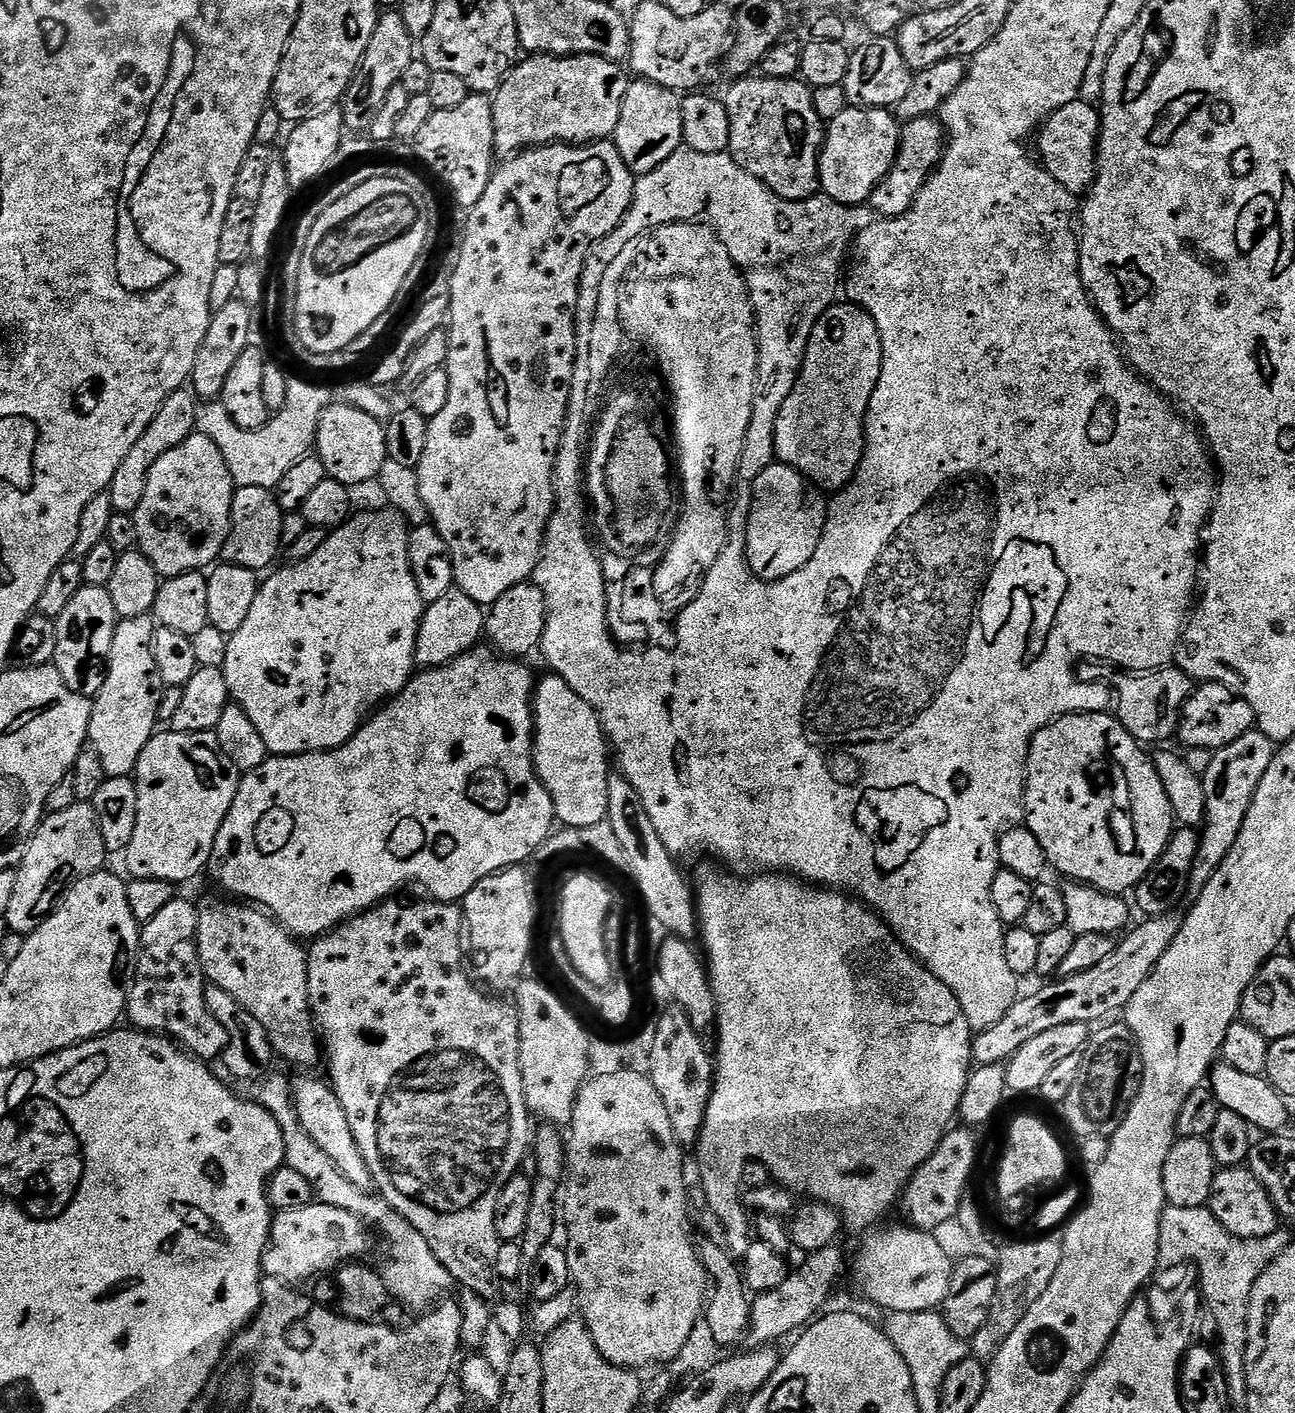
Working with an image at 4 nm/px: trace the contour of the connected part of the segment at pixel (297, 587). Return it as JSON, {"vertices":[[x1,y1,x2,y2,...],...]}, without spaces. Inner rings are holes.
{"vertices":[[357,511,341,528,328,532,326,542,322,542,322,546,318,546,318,550,314,550,310,558,289,563,287,565,289,568,277,567,271,573,273,576,261,583,258,594,254,598,254,606,250,606,250,615,246,618,246,622,242,622,237,632,228,637,226,662,223,666,228,695,238,707,246,710,246,718,254,722,254,727,258,729,258,734,262,734,262,742,266,742,271,755,297,756,307,752,328,752,332,748,342,746,358,731,373,709,397,696,414,675,416,662,414,650,418,638,418,626,421,618,424,617,426,605,422,594,418,594,418,582,414,582,414,574,410,570,409,525,399,512,387,511]]}

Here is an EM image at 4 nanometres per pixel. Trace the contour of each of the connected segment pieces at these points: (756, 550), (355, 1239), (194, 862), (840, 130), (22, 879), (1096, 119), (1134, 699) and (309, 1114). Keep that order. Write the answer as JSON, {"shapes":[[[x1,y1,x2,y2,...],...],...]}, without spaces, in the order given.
{"shapes":[[[774,462,770,466,766,466,766,470,762,470,762,474,758,474,756,480,751,481,752,488,752,513,748,516,748,525,746,524,746,559,753,576,757,576,759,580,785,580,790,574,794,574,798,570,807,568,810,558,814,558,814,550,818,550,818,542,824,533,824,527,828,521,828,504,819,496,817,489,809,482,807,478,798,470,794,470,788,464]],[[313,1202,302,1206,302,1210,276,1212,272,1218,272,1229,264,1251,263,1275,281,1280,289,1286,304,1286,315,1281,321,1274,332,1274,359,1261,372,1248,369,1225,346,1210]],[[157,731,146,742,136,763,138,823,126,853,128,876,161,880,183,886,208,867,214,842,230,806,242,773,218,746,215,732]],[[844,108,838,118,827,121,824,145,820,148,820,192,838,203,867,205,878,182,894,166,900,152,901,121,887,108]],[[77,802,70,810,48,812,29,840,32,841,16,868,18,883,14,885,10,910,3,916,8,931,23,937,52,915,64,893,76,881,101,871,105,867,104,859,110,856,102,842,102,830,98,830,96,812,88,802]],[[1078,99,1062,106,1040,125,1034,148,1040,151,1039,163,1054,178,1058,186,1077,198,1083,197,1096,177,1096,145,1100,142,1100,114,1095,104]],[[1165,666,1147,674,1120,674,1116,680,1116,696,1114,692,1114,715,1122,722,1124,729,1141,745,1156,744,1159,740,1168,740,1177,735,1180,726,1180,711,1184,708,1189,696,1194,691,1192,677,1185,674,1179,666]],[[300,1074,293,1079,292,1101,298,1114,298,1122,314,1143,322,1149,322,1154,342,1170,342,1178,348,1179,358,1190,371,1193,374,1185,370,1168,366,1166,366,1158,362,1158,362,1150,358,1150,358,1142,354,1142,354,1133,350,1130,350,1122,346,1119,346,1110,342,1110,342,1102,338,1102,338,1094,323,1079,315,1080,312,1074]]]}

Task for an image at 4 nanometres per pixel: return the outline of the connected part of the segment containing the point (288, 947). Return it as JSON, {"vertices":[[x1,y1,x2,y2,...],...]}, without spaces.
{"vertices":[[231,899,224,900,208,900,198,908,198,934,196,941,198,942,198,954,202,962,202,970,204,971,204,979,208,984,216,984,222,990,226,990,226,994,230,994,230,998,234,998,242,1008,245,1008,250,1015,258,1022,262,1022,262,1026,268,1031,272,1042,275,1055,280,1056,284,1060,289,1060,292,1064,297,1064,300,1070,312,1070,316,1063,322,1060,322,1040,318,1035,318,1029,315,1020,312,1019,312,1007,308,1001,308,957,305,949,299,948,297,937,293,936,288,929,280,925,279,920,273,918,267,911,261,910,256,906,249,906,244,902,233,902]]}

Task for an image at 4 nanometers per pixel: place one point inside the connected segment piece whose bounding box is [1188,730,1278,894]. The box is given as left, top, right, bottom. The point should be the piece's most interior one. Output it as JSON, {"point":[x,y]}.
{"point":[1235,770]}

